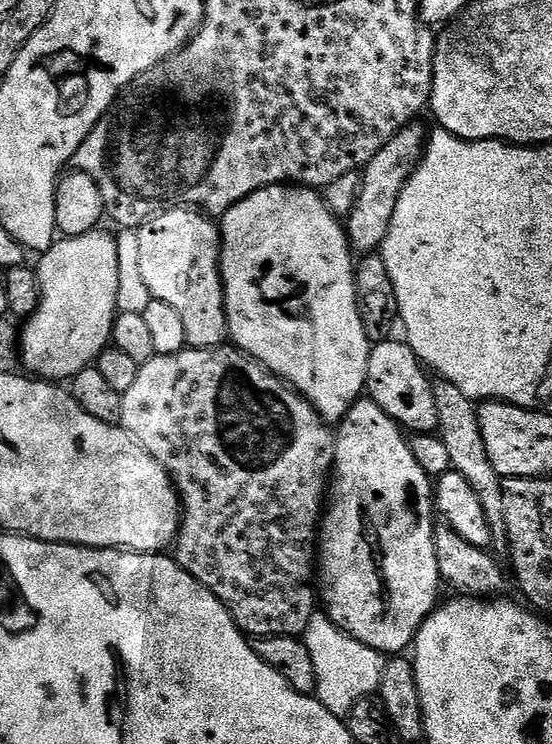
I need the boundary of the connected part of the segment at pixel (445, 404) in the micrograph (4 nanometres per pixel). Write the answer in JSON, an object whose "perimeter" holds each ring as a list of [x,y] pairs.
{"perimeter":[[[437,379],[433,383],[432,389],[434,390],[434,406],[438,406],[436,432],[446,446],[452,463],[452,471],[462,474],[462,478],[470,484],[470,490],[477,495],[478,502],[482,504],[482,510],[488,519],[492,535],[491,547],[497,553],[507,553],[508,531],[504,521],[502,478],[494,470],[494,462],[490,462],[490,454],[486,454],[486,442],[482,438],[477,405],[470,398],[466,398],[466,394],[462,394],[462,390],[458,390],[458,386],[454,386],[449,380]]]}

